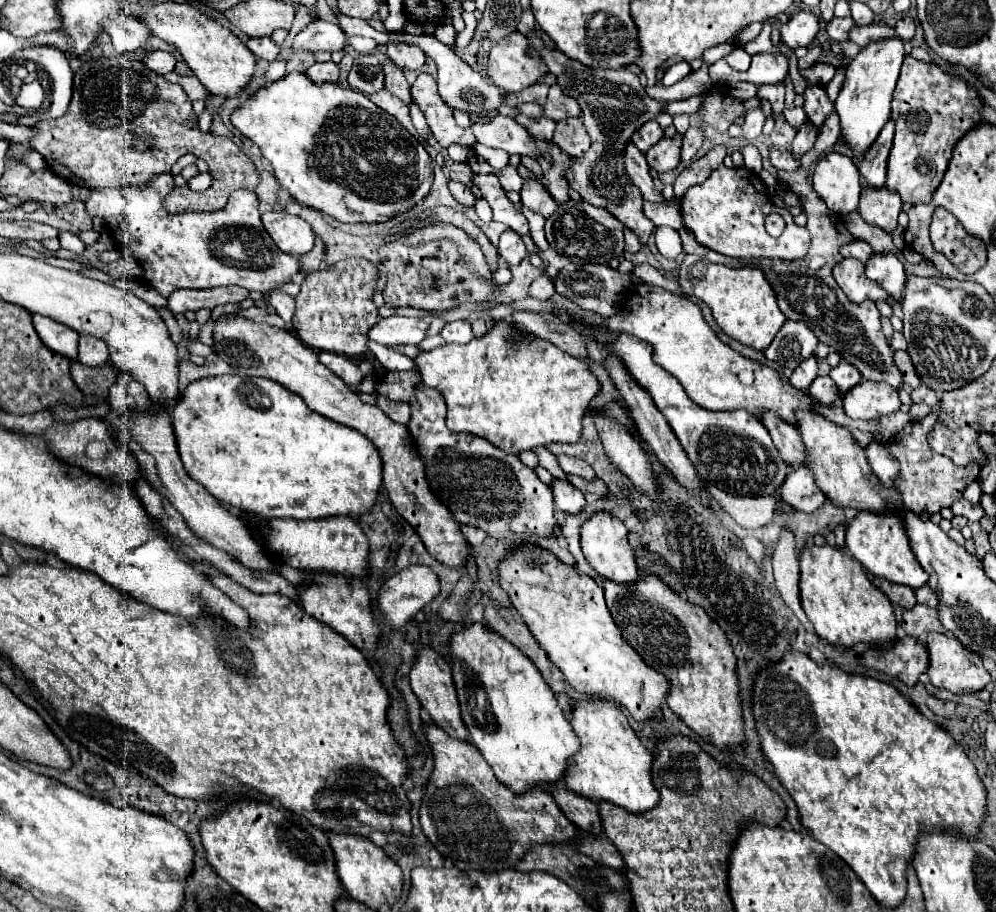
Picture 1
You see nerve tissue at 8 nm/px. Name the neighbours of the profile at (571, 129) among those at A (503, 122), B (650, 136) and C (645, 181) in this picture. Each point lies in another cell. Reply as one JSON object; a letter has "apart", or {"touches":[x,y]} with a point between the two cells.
{"A":"apart","B":"apart","C":"apart"}

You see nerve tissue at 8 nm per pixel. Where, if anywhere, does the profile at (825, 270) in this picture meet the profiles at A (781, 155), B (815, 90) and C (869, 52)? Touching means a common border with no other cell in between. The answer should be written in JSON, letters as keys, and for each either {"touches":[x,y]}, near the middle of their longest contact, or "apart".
{"A":{"touches":[790,170]},"B":{"touches":[826,119]},"C":{"touches":[839,124]}}

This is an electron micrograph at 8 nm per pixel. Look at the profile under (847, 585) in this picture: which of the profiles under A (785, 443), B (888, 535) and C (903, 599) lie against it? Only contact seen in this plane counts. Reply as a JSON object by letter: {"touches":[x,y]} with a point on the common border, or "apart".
{"A":"apart","B":{"touches":[855,559]},"C":{"touches":[885,595]}}

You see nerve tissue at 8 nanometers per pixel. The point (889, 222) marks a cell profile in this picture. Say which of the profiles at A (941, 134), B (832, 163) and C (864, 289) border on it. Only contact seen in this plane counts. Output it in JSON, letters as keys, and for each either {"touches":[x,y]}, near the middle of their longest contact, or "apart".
{"A":{"touches":[895,193]},"B":{"touches":[859,198]},"C":"apart"}

